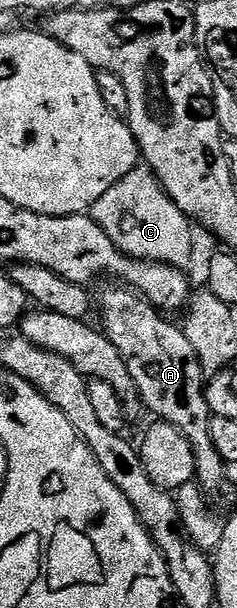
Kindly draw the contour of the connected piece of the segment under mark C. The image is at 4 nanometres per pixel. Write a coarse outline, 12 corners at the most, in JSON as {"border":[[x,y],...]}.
{"border":[[148,167],[91,216],[128,257],[188,266],[193,229]]}

